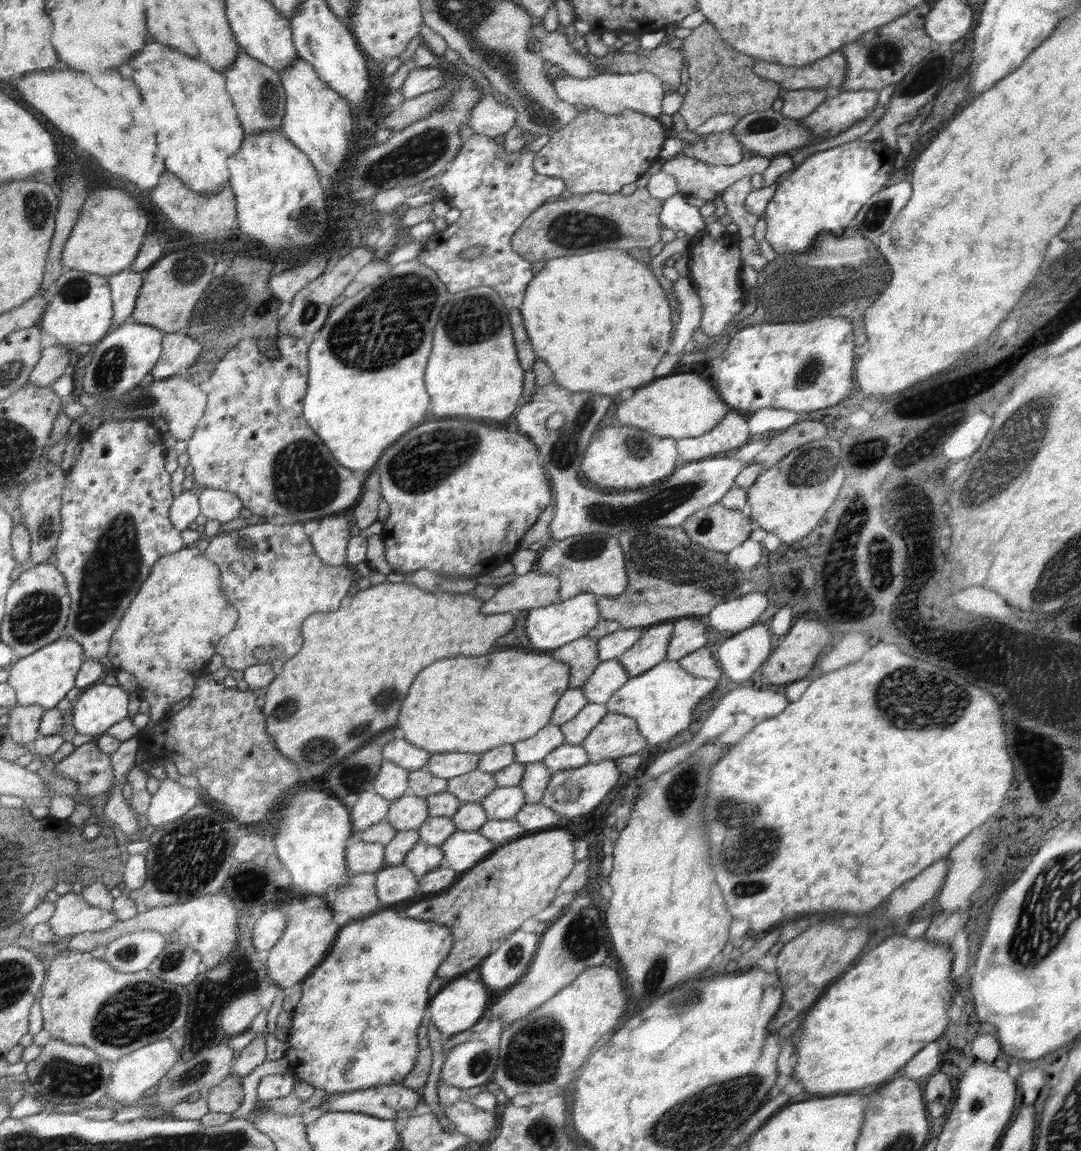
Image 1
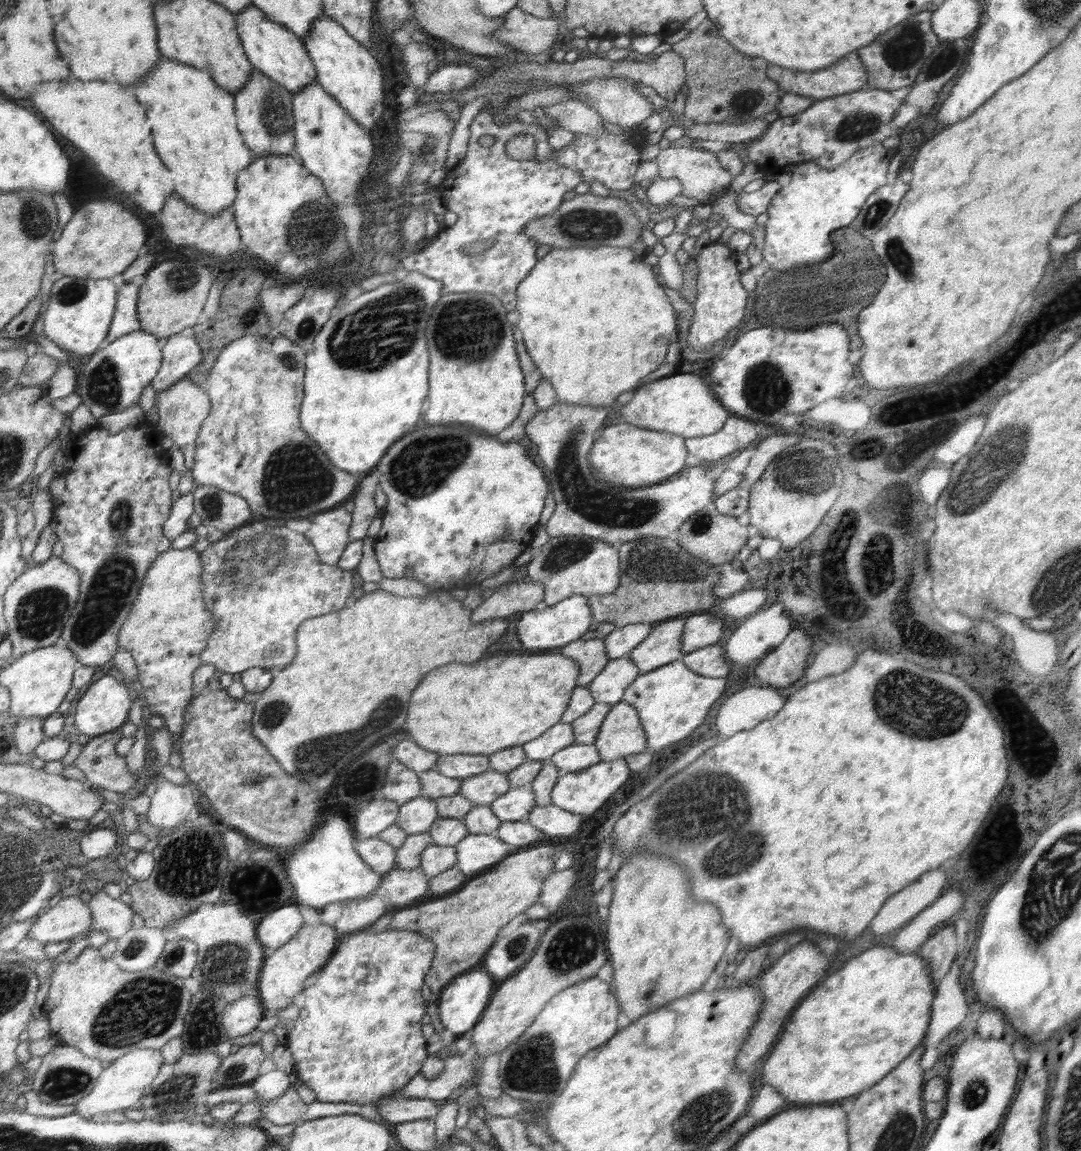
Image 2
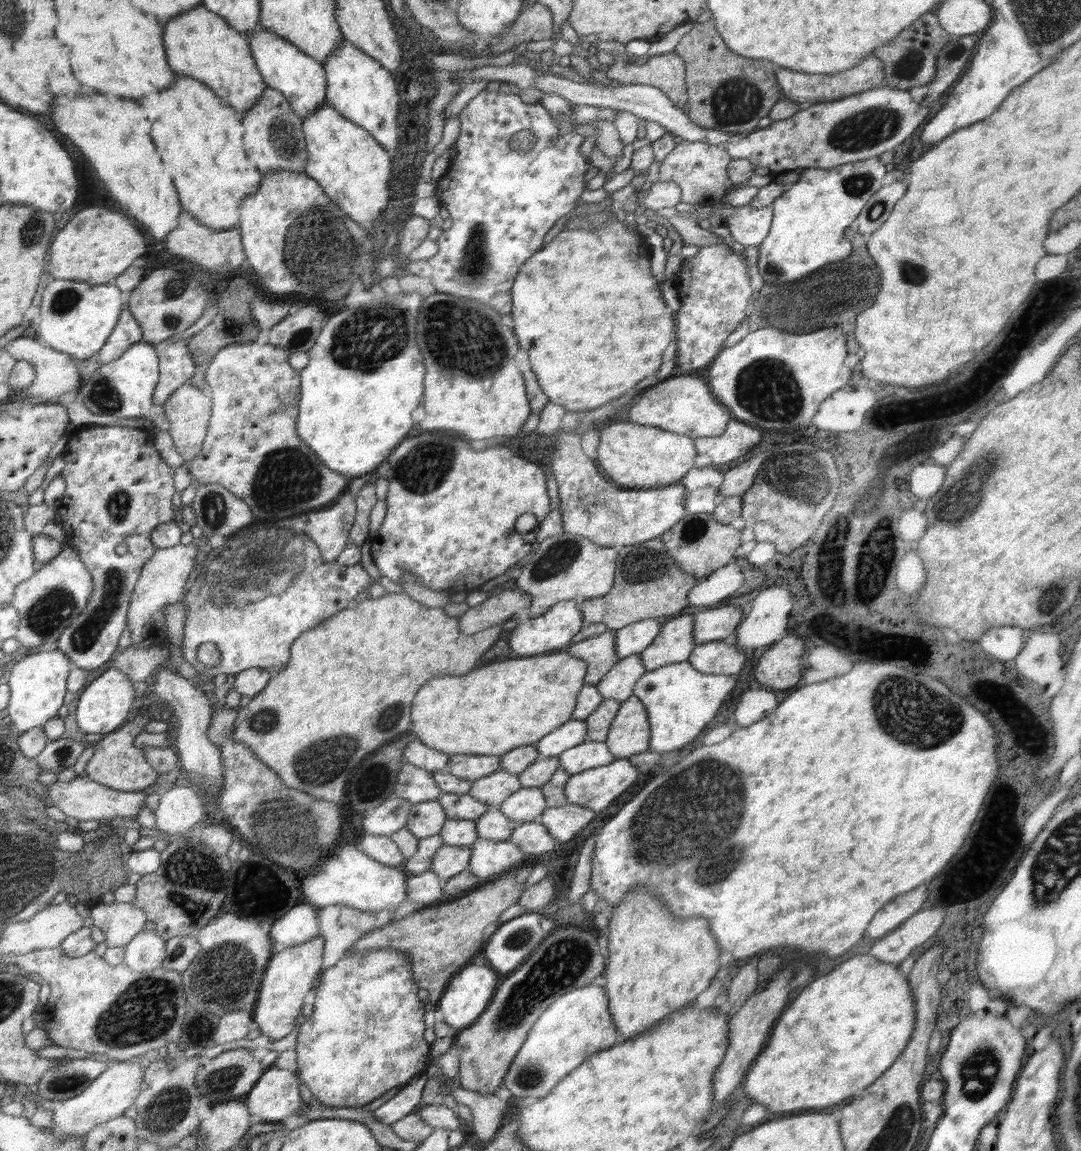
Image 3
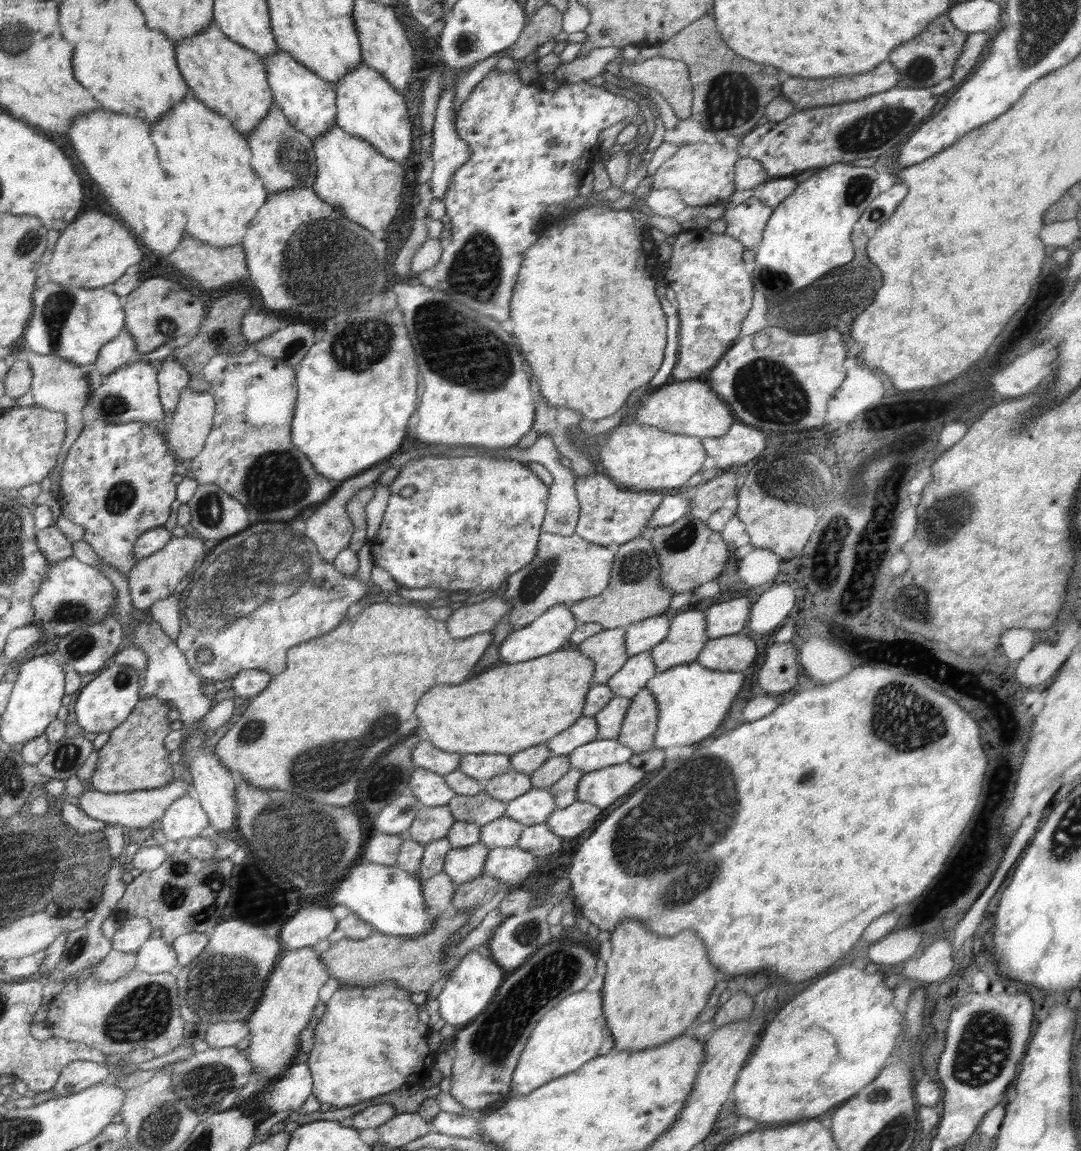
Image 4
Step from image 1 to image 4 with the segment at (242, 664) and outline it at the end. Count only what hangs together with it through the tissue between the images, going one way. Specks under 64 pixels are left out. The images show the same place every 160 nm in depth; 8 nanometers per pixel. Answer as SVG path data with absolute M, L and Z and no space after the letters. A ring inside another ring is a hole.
M300 515L288 522L250 525L243 532L214 543L204 562L196 571L190 570L191 581L179 603L182 619L176 642L192 670L214 681L225 681L246 669L263 670L272 677L283 673L286 654L292 646L331 633L341 624L348 606L361 600L374 586L370 580L369 542L360 549L360 570L352 576L341 574L330 561L321 560L319 546L305 534L305 521ZM203 648L214 654L210 663L196 659L196 652Z

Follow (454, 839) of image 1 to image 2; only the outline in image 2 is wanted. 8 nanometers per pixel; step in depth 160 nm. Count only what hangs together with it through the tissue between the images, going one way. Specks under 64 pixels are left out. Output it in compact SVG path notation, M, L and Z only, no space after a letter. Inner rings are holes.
M468 833L455 847L458 850L455 865L470 878L486 872L512 853L510 847L494 834Z

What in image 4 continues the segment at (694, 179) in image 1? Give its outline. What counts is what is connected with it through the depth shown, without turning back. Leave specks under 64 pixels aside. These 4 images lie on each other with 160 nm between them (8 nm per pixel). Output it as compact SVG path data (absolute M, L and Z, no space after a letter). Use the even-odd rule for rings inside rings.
M723 142L716 144L682 144L680 150L660 165L653 175L654 189L676 189L688 206L716 205L735 191L735 166L740 160L736 150L728 150Z

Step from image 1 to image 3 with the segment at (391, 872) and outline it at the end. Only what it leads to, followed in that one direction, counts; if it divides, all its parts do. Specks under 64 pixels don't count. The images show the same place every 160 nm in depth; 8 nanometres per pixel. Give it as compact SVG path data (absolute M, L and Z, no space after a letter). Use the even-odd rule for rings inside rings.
M431 870L422 874L409 874L407 878L407 900L420 903L424 908L443 902L443 881Z

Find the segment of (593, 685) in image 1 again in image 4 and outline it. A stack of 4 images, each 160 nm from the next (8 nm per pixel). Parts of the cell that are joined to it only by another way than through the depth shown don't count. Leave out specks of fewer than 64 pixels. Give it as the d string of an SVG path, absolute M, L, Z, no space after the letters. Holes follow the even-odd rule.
M649 650L632 656L622 669L615 674L606 684L615 696L633 699L646 688L646 684L655 674L658 668L651 657Z

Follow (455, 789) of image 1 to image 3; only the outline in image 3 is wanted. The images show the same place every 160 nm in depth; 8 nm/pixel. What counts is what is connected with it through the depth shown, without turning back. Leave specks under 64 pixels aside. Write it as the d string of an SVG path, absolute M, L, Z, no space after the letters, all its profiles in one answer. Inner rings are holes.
M497 771L494 774L490 774L490 776L473 780L472 786L467 793L480 802L497 807L513 792L521 788L522 785L518 775L505 771Z

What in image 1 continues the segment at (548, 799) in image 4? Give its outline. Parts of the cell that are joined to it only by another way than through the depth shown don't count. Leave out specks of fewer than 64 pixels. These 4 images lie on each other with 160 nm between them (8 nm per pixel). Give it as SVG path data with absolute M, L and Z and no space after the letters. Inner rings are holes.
M516 785L496 787L480 803L489 820L502 820L514 817L527 802L523 791Z

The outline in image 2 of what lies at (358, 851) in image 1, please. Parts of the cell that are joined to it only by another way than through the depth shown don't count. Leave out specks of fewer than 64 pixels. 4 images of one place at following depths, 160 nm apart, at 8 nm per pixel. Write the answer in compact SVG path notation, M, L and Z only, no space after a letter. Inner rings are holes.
M371 836L362 842L358 842L358 851L364 862L372 870L380 873L398 868L396 864L396 848L390 846L380 836Z

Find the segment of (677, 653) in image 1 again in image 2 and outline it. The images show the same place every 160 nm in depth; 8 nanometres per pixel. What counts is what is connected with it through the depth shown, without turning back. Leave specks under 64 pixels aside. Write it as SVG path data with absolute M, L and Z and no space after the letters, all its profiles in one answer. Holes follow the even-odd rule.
M698 612L686 619L686 632L683 634L683 654L694 650L704 649L722 636L724 632L724 620L718 618L718 614L706 614Z

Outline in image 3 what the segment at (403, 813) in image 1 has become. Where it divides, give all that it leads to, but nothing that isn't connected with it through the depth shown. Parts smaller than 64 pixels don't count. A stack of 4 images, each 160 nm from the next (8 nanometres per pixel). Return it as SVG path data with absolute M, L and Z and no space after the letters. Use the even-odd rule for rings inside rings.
M425 800L412 805L405 827L421 839L439 834L447 820L446 813L437 800Z

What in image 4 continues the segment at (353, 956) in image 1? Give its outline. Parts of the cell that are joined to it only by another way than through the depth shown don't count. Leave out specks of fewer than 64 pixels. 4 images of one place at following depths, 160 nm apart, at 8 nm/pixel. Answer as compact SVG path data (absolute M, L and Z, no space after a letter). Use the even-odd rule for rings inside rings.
M384 982L378 986L340 986L326 1002L326 1012L314 1028L314 1046L306 1064L313 1082L312 1094L336 1110L354 1107L378 1094L394 1092L402 1086L419 1087L434 1060L428 1048L428 1026L420 1024L418 1008L410 1002L410 992Z

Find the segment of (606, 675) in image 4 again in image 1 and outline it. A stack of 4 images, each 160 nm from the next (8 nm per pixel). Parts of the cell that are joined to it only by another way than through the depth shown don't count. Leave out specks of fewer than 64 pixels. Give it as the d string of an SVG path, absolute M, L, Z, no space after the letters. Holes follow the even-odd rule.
M588 637L554 649L551 657L571 666L570 688L572 689L586 684L587 678L601 663L598 639Z

